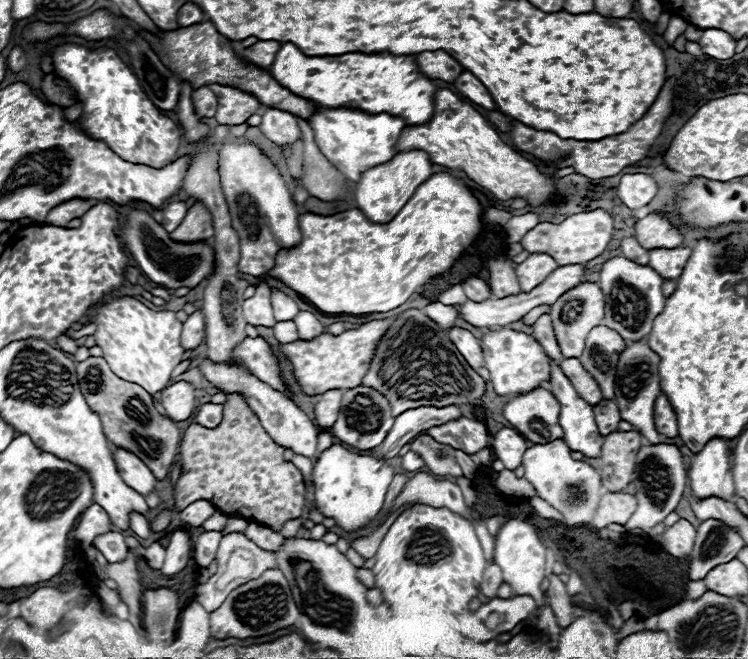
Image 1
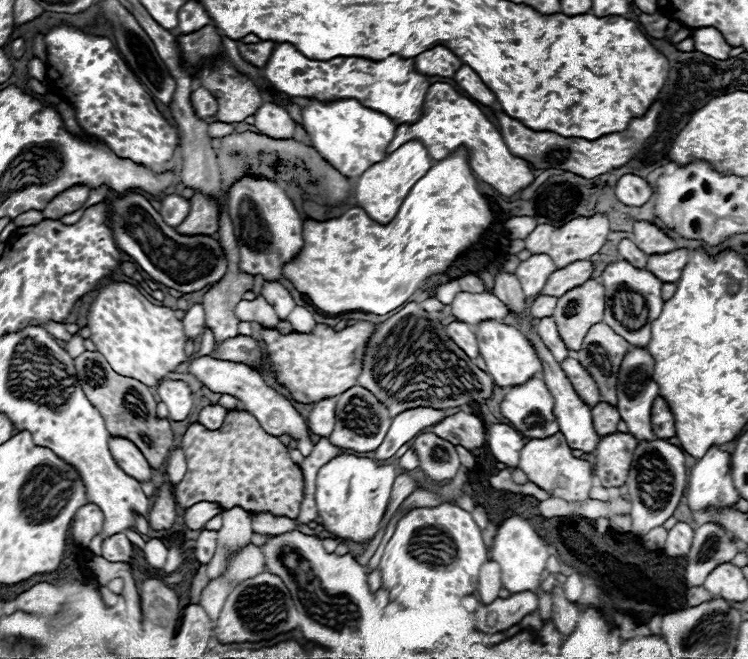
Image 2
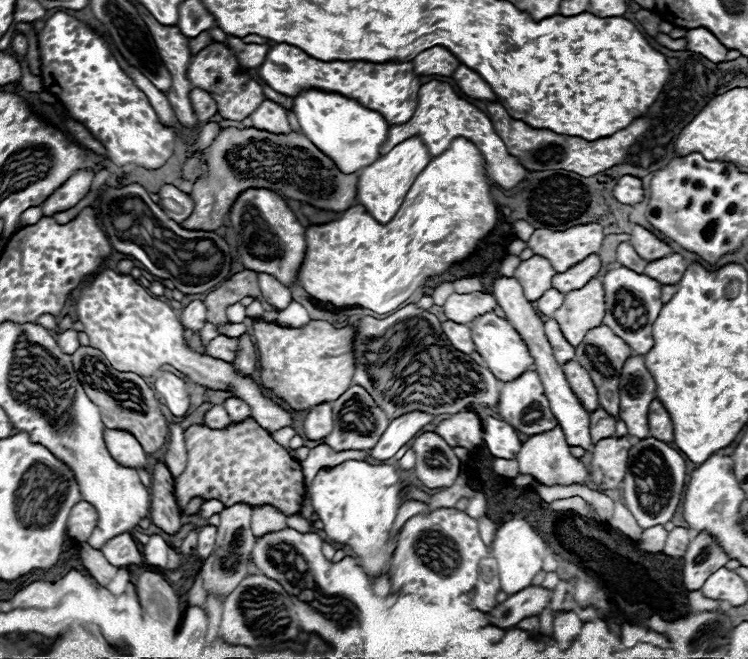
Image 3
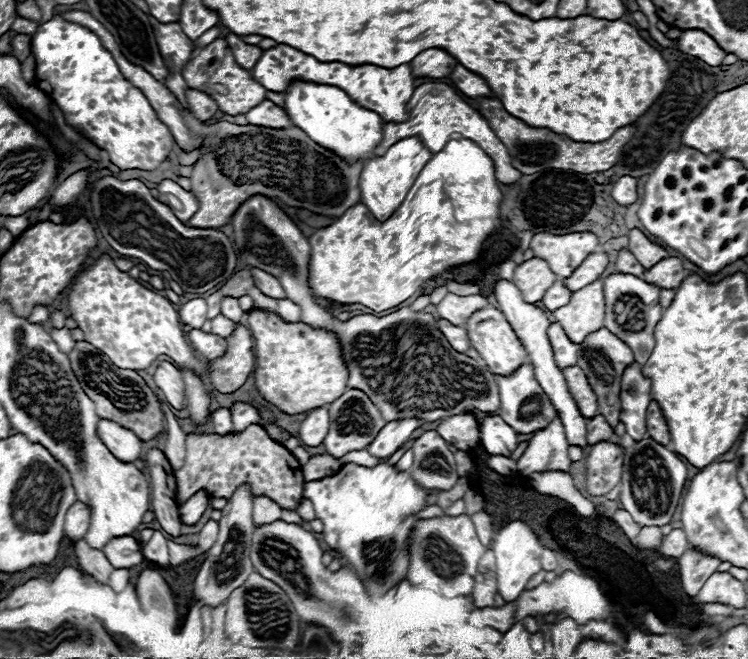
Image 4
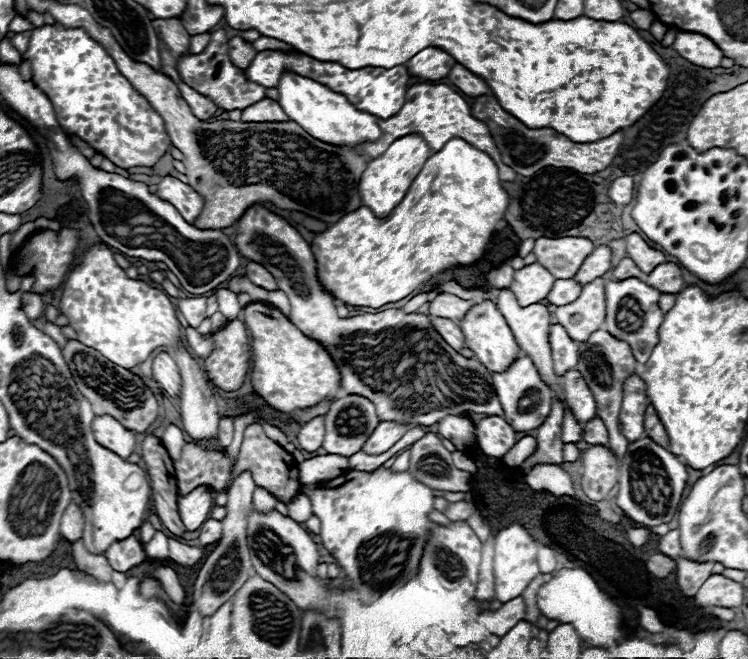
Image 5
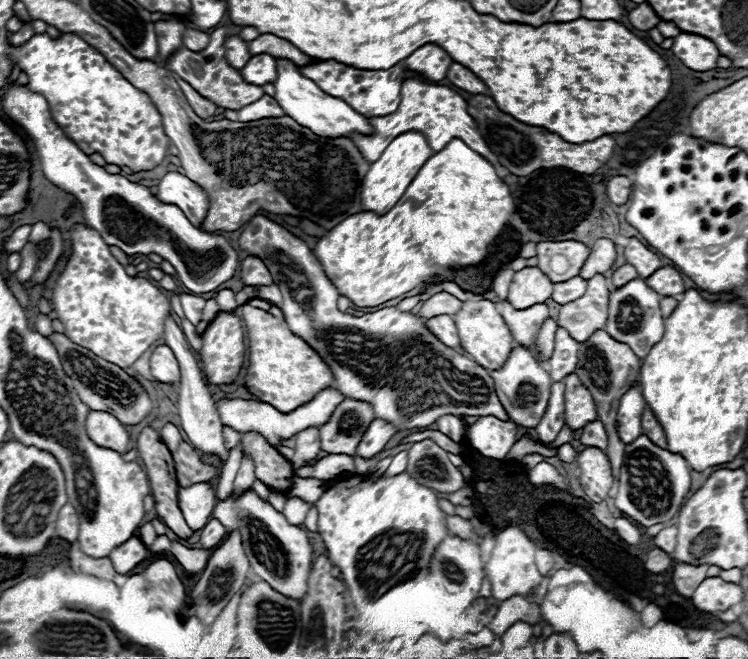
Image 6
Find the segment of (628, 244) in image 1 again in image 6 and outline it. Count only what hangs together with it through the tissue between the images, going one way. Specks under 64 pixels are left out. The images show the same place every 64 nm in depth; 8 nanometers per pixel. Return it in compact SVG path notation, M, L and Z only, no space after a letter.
M624 264L612 274L612 284L622 286L622 284L630 282L630 278L638 278L638 272L636 272L636 268L632 264Z

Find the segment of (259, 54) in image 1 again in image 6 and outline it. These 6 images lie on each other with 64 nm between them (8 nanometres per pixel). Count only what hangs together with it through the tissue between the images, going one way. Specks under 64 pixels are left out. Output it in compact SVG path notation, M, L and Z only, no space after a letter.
M238 36L226 38L224 46L226 46L226 60L230 62L230 66L234 66L234 68L238 68L238 70L244 68L246 62L252 58L252 54L248 52L248 42L244 42L244 40L238 38Z

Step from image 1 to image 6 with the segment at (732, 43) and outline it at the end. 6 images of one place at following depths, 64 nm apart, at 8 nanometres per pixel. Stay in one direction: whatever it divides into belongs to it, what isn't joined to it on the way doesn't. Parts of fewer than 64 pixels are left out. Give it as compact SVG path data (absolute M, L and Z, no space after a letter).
M680 32L670 50L692 70L712 70L720 58L720 52L712 40L690 32Z

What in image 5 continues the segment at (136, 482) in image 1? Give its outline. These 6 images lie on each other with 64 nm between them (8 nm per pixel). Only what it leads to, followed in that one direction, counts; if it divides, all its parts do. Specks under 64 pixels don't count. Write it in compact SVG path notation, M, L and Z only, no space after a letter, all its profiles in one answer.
M96 416L92 430L94 430L94 438L98 438L98 444L106 446L124 460L138 450L136 434L110 416Z

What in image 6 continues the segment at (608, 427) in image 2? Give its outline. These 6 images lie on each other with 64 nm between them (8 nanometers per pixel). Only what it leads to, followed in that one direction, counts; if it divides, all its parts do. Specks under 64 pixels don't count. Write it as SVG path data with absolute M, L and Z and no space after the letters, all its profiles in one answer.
M594 420L590 424L586 424L582 428L582 436L580 436L580 442L584 446L598 446L600 450L604 450L608 446L608 438L606 438L606 430L604 430L604 424L600 420Z

